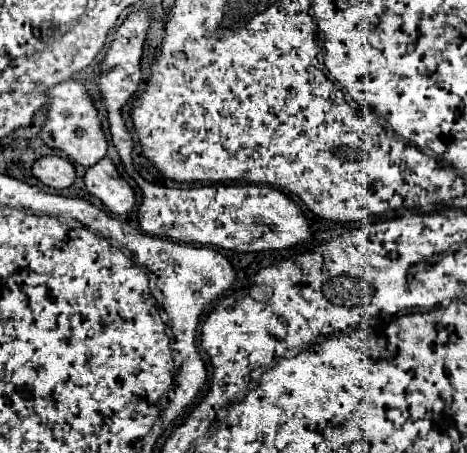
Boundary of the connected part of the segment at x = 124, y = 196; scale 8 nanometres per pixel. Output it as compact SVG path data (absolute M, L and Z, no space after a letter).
M108 156L86 170L84 184L112 214L128 214L134 208L136 194Z

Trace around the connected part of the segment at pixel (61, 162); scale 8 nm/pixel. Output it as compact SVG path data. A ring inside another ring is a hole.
M48 154L48 156L42 156L40 160L36 160L32 172L40 182L44 182L46 186L56 188L56 190L68 188L76 180L74 164L68 158L54 156L54 154Z

